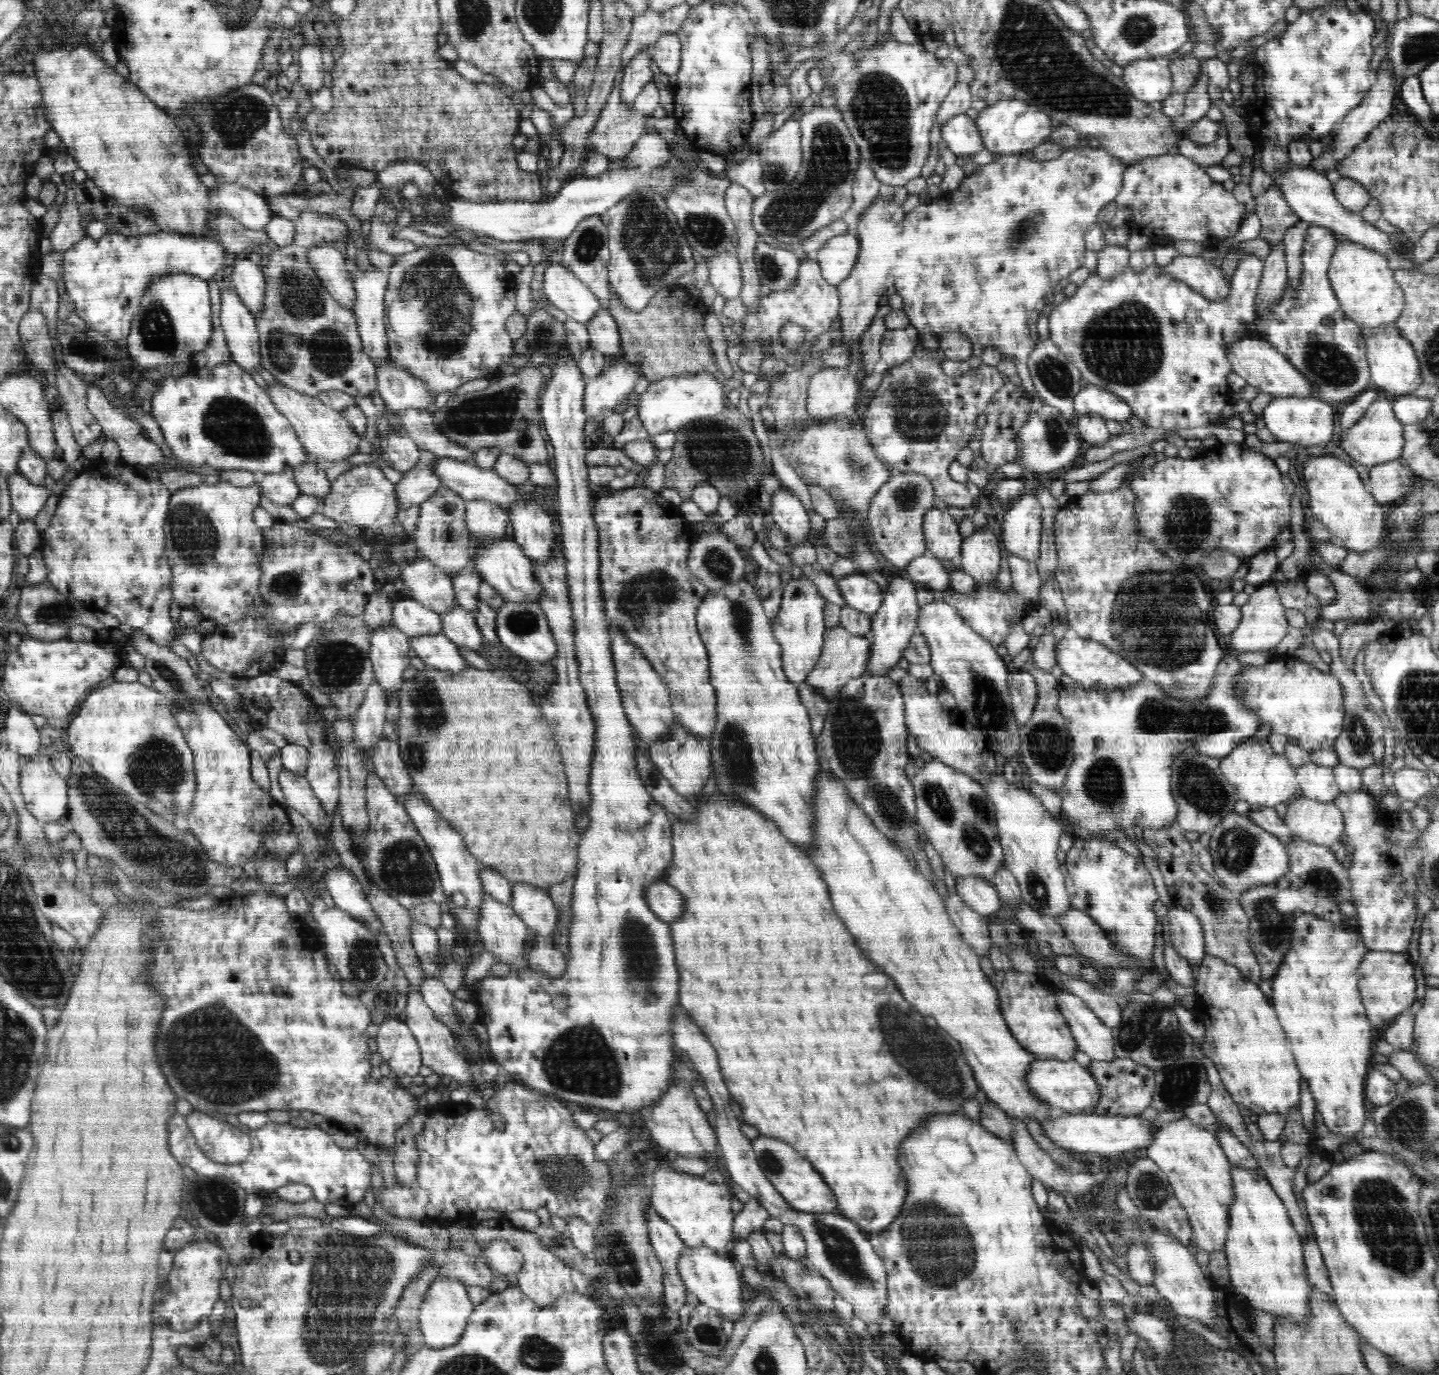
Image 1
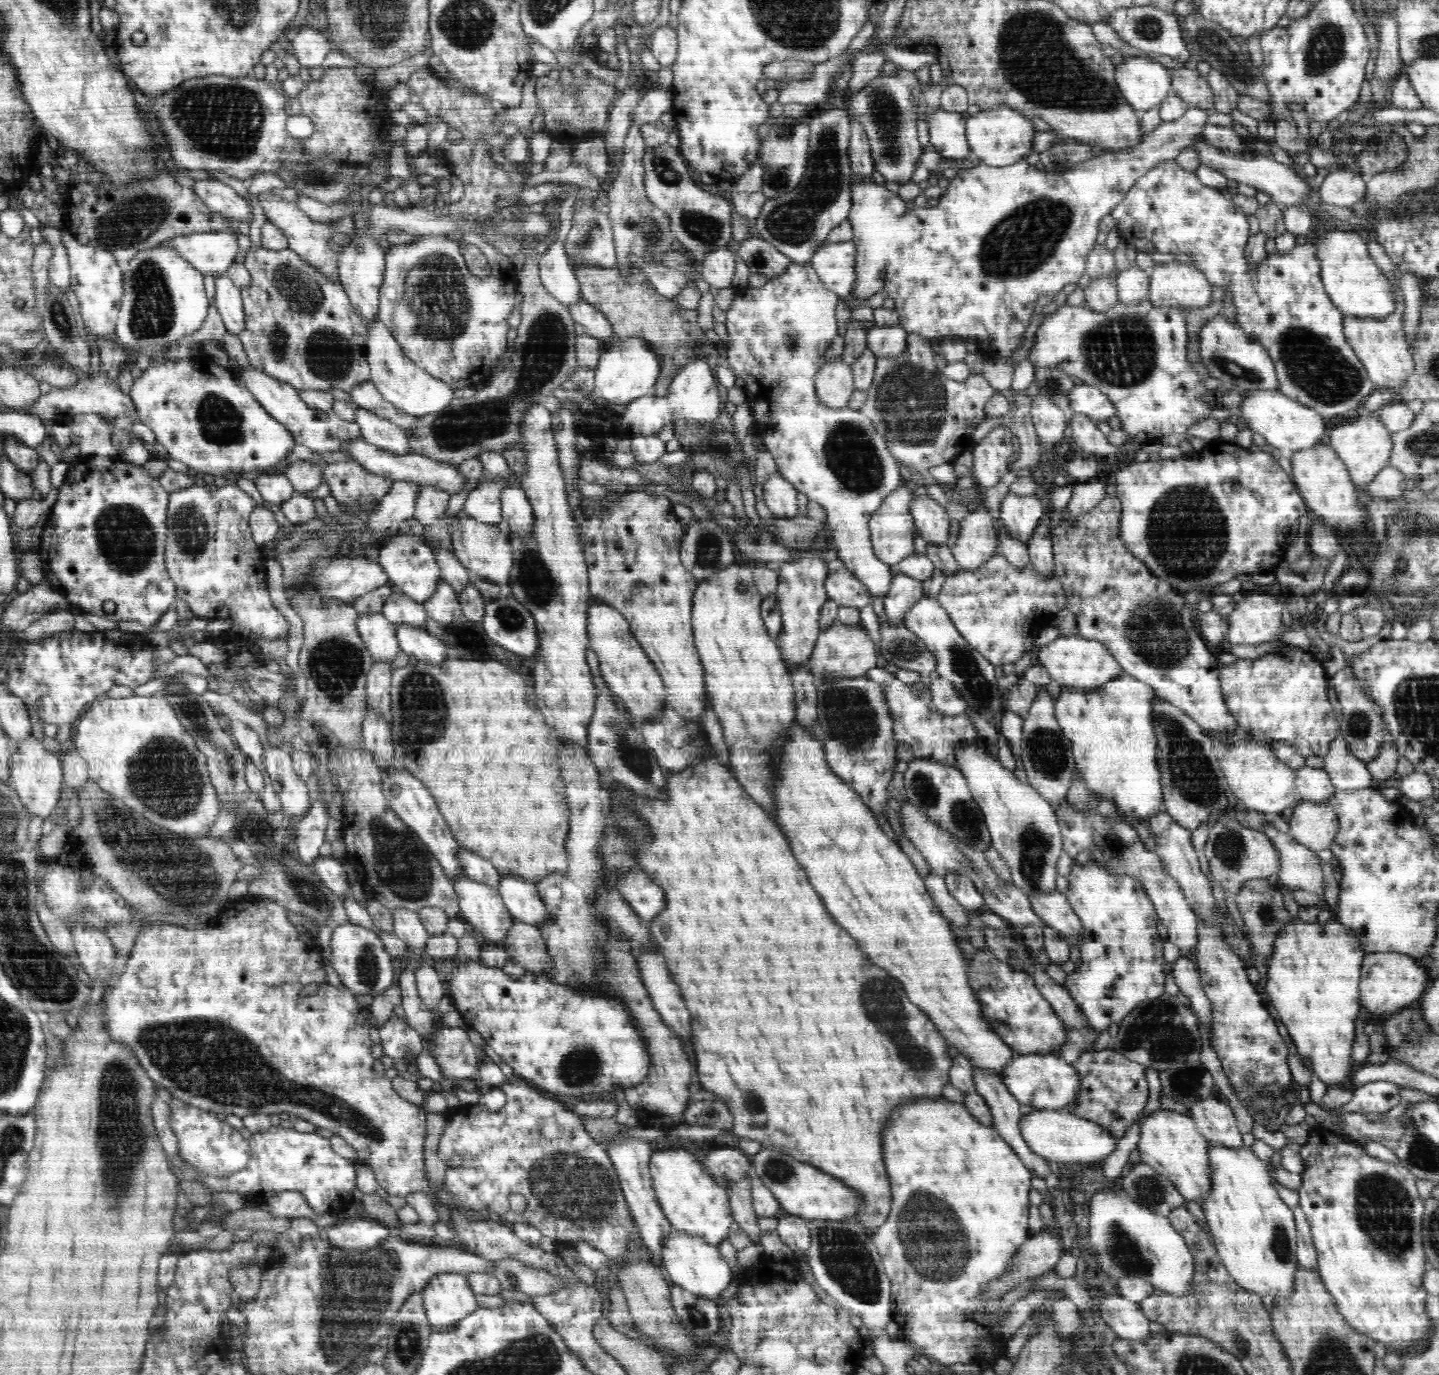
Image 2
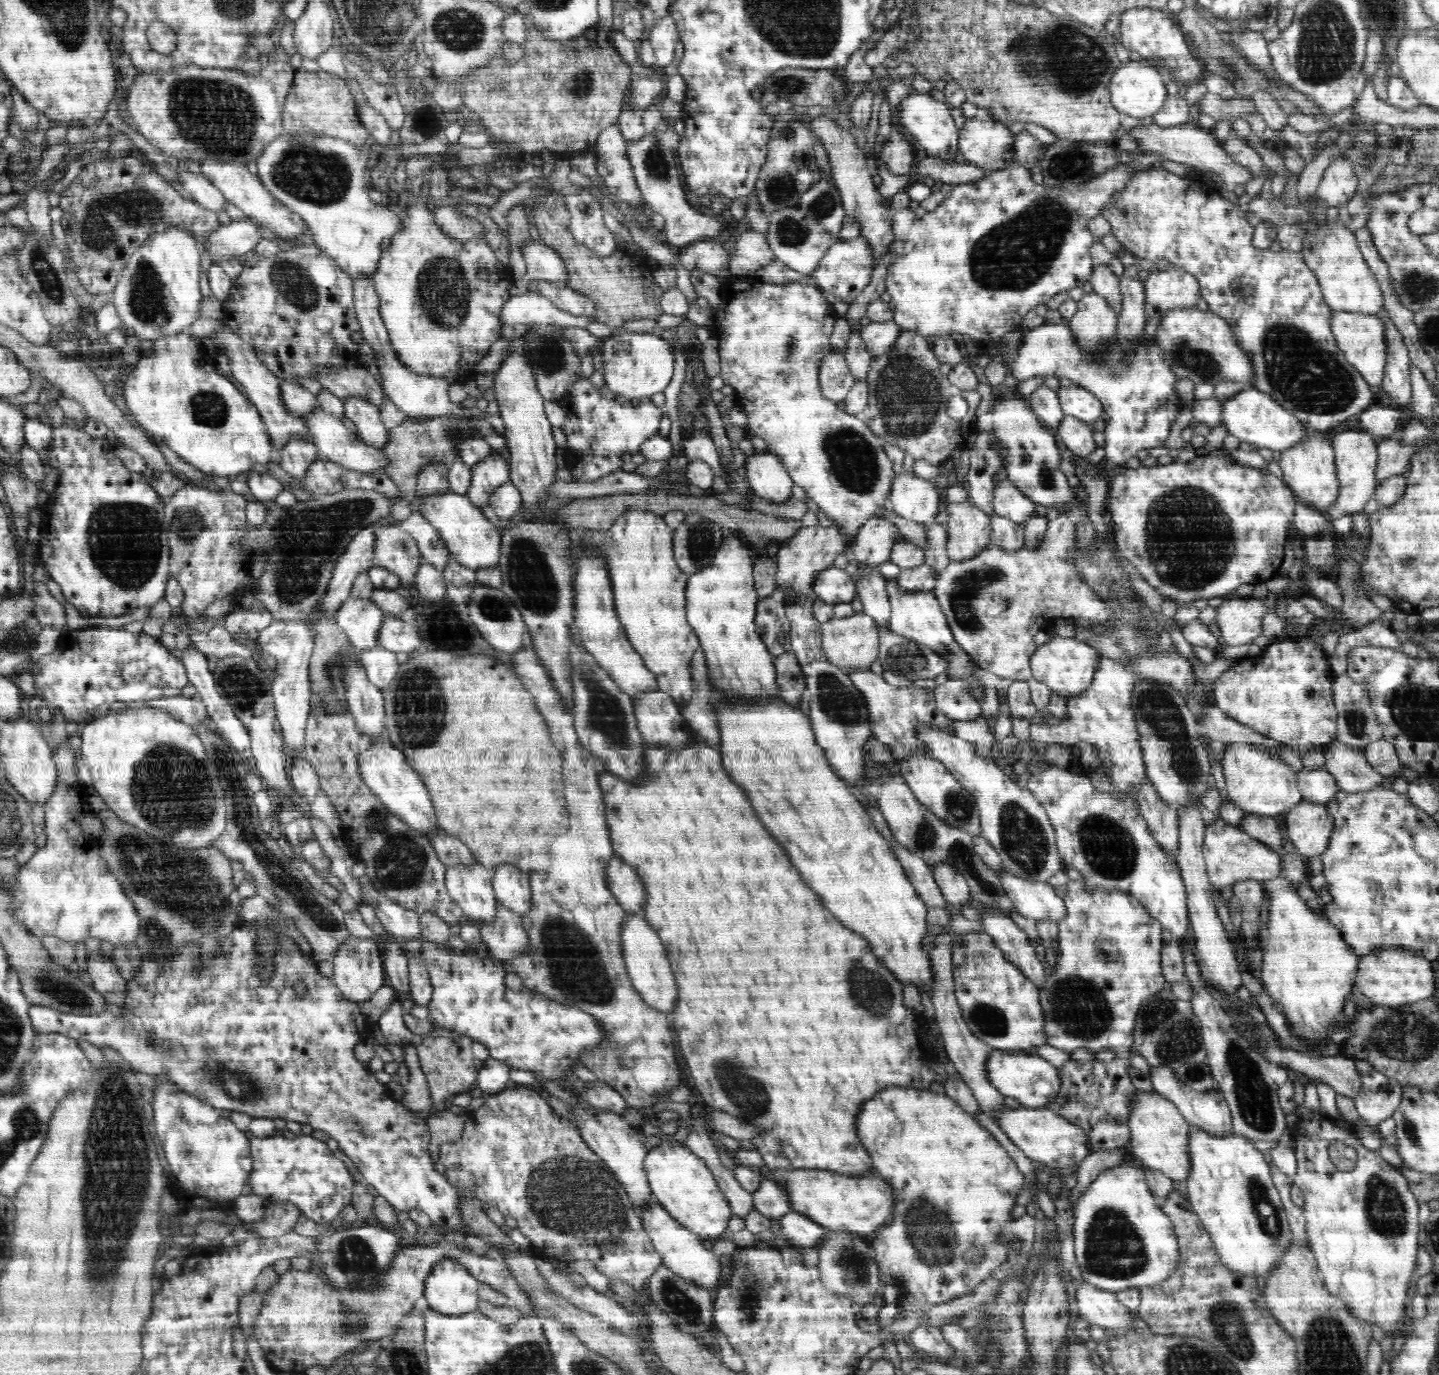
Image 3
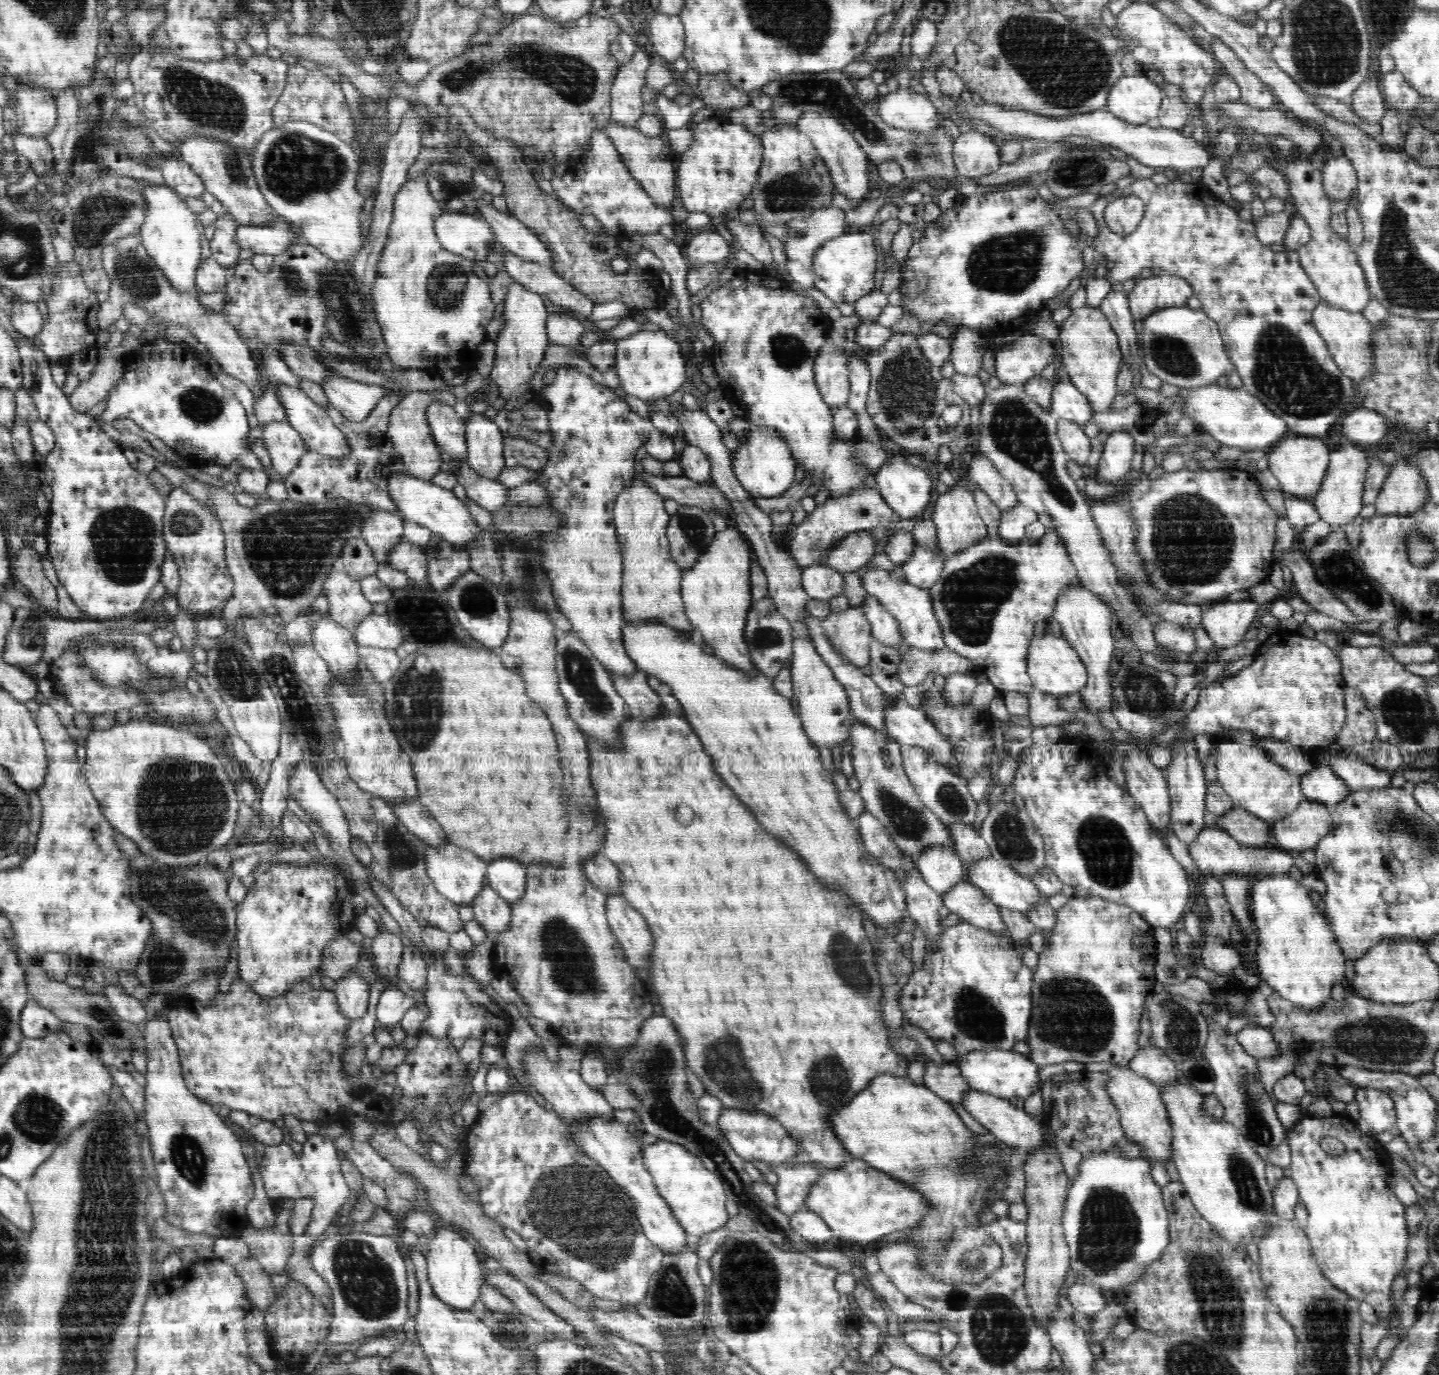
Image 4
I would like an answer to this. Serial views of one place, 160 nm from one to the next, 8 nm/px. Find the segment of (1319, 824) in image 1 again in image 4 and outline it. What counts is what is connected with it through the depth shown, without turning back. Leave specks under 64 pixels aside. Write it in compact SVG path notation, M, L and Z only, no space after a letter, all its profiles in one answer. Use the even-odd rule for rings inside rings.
M1306 799L1298 808L1276 822L1272 835L1278 848L1298 853L1314 849L1319 840L1332 828L1331 807Z

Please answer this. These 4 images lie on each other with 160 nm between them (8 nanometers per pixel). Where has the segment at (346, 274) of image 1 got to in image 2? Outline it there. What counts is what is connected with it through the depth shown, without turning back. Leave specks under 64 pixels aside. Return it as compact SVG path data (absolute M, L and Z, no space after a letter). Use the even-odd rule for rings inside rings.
M272 189L258 196L258 204L262 207L268 222L275 224L287 236L288 248L299 254L306 263L320 269L328 279L339 281L337 252L330 249L328 240L335 233L332 223L312 221L298 206L295 190Z

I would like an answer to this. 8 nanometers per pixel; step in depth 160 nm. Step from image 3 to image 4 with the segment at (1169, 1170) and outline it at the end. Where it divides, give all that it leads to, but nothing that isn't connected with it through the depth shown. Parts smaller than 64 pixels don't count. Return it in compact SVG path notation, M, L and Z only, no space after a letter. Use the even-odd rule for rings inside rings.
M1115 1065L1105 1072L1108 1077L1106 1093L1116 1105L1124 1136L1138 1143L1144 1156L1152 1162L1165 1163L1172 1160L1172 1131L1164 1103L1160 1099L1160 1089L1148 1078L1124 1065Z

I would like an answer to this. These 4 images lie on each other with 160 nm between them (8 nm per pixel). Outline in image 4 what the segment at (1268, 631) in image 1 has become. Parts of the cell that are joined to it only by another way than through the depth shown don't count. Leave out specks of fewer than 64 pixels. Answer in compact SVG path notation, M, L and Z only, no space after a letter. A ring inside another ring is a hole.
M1226 599L1215 601L1213 606L1202 613L1202 626L1218 649L1236 646L1242 642L1250 627L1258 625L1260 605L1244 600L1230 602Z

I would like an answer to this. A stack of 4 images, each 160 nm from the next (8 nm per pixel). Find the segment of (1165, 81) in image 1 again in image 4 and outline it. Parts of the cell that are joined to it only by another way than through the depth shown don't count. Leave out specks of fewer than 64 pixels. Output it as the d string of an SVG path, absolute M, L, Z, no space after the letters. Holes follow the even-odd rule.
M1145 75L1122 76L1110 90L1106 110L1130 125L1147 125L1157 119L1164 92Z

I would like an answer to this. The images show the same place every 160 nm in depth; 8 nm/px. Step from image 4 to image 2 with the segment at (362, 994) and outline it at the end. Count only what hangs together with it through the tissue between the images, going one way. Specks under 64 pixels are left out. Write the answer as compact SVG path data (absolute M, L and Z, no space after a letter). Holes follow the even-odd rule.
M351 922L338 925L331 935L331 962L339 974L339 981L354 994L378 996L383 994L396 981L397 961L386 952L382 941L374 931Z

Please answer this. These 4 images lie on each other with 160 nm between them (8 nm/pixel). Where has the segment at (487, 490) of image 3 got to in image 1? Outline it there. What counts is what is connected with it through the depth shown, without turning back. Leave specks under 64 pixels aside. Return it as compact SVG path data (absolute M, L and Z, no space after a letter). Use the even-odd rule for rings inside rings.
M471 500L466 502L465 507L467 530L471 534L474 547L507 538L505 532L509 520L508 513L498 503Z

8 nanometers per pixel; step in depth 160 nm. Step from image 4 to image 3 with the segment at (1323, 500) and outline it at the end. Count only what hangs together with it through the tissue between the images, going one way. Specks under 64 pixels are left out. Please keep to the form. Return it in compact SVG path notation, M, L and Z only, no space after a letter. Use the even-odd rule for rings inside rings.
M1358 426L1330 440L1335 452L1336 476L1339 484L1336 500L1324 510L1330 521L1360 513L1368 500L1373 498L1377 487L1375 468L1379 459L1377 453L1379 440L1373 434L1360 430Z

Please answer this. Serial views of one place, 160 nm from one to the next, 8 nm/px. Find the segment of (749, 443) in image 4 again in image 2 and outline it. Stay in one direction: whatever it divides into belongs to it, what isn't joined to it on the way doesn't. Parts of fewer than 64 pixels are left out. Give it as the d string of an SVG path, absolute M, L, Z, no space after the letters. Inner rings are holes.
M772 473L762 486L763 499L773 516L789 519L799 514L799 492L780 473Z

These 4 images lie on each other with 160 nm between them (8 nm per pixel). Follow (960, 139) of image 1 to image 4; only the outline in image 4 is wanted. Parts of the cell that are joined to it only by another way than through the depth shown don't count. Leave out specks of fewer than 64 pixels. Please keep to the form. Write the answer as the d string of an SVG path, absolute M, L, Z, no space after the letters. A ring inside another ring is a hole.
M910 89L879 97L875 103L877 114L886 125L894 128L932 134L938 130L938 110L926 94L916 94Z

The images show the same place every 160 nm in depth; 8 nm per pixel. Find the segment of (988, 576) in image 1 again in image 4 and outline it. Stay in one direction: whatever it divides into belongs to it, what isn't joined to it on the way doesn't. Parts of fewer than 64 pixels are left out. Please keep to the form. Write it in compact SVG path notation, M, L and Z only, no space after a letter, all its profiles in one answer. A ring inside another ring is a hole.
M958 481L948 491L939 494L931 520L936 525L939 548L947 557L954 556L963 548L972 546L982 539L987 539L987 526L980 518L971 486L967 481Z

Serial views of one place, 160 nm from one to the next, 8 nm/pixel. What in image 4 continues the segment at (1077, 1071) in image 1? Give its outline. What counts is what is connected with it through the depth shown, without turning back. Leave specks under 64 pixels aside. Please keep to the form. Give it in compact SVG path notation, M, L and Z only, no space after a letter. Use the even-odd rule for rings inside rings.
M972 1050L960 1058L960 1062L955 1062L963 1076L964 1081L970 1085L974 1091L984 1092L1002 1099L1012 1097L1028 1098L1034 1092L1040 1092L1042 1081L1040 1081L1038 1065L1032 1063L1024 1054L1019 1054L1012 1050Z

